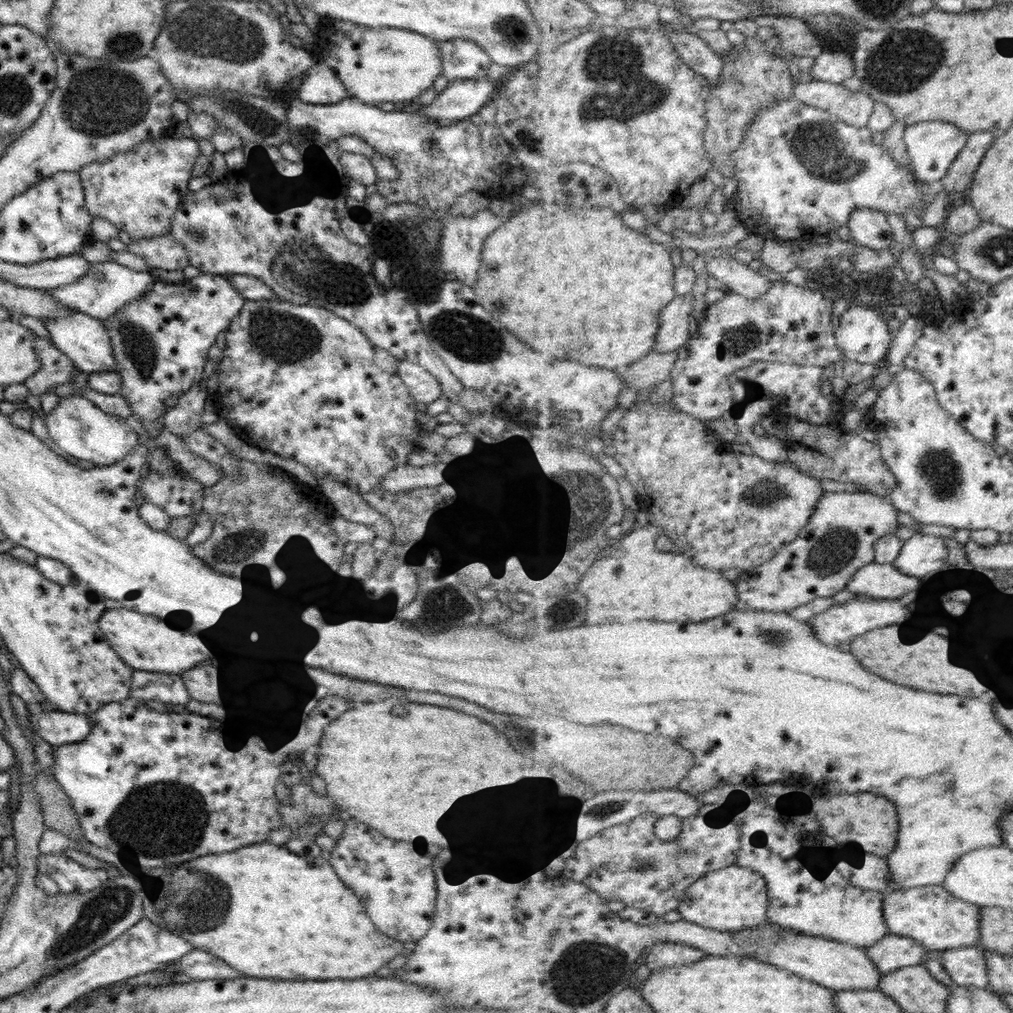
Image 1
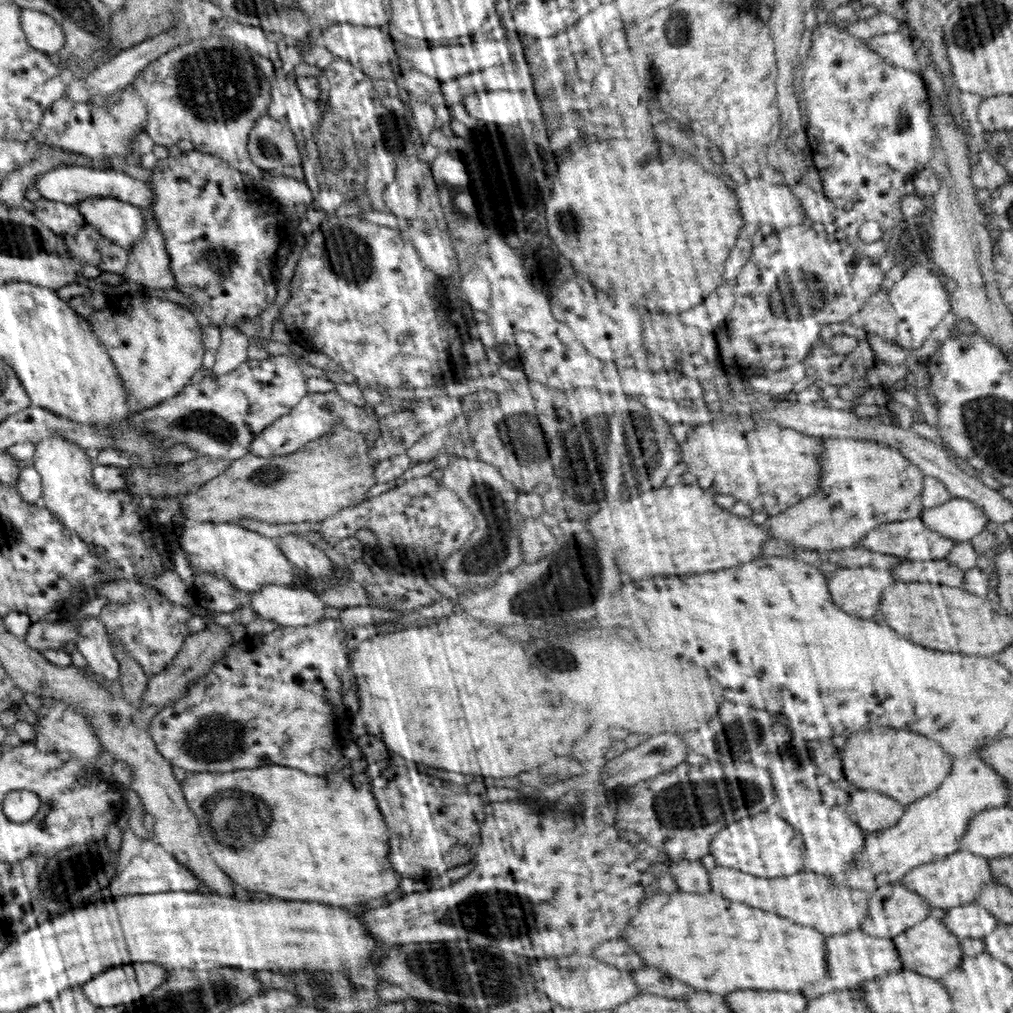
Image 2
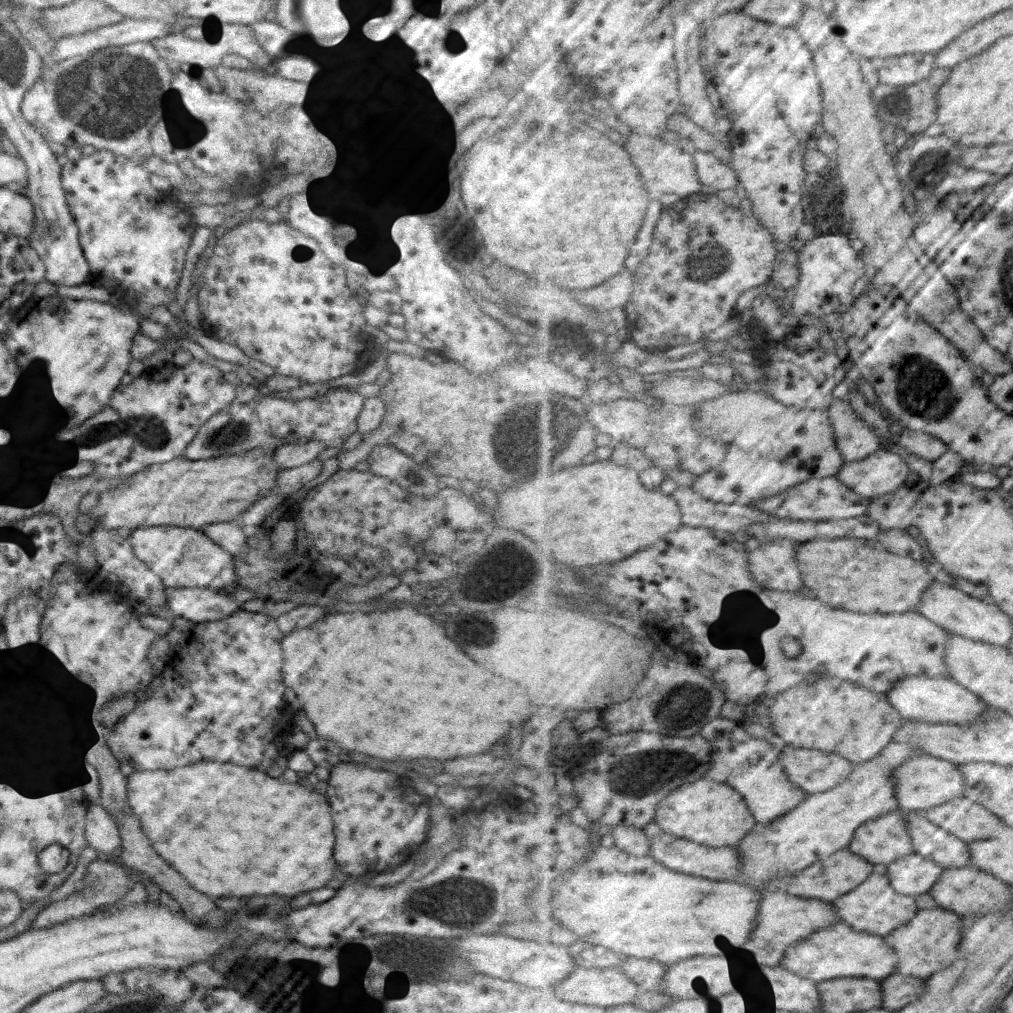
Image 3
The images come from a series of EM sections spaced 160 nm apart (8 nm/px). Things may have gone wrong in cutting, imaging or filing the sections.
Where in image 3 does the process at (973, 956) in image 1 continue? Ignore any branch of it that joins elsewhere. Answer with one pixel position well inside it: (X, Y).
(915, 875)

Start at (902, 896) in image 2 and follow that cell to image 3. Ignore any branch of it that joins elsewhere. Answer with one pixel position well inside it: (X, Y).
(844, 871)

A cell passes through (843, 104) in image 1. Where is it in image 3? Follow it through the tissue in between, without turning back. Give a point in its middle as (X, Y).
(773, 6)

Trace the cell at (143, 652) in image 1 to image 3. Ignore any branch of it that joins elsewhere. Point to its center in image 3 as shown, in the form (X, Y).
(183, 558)

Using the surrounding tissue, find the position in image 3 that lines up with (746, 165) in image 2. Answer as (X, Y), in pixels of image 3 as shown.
(657, 135)

